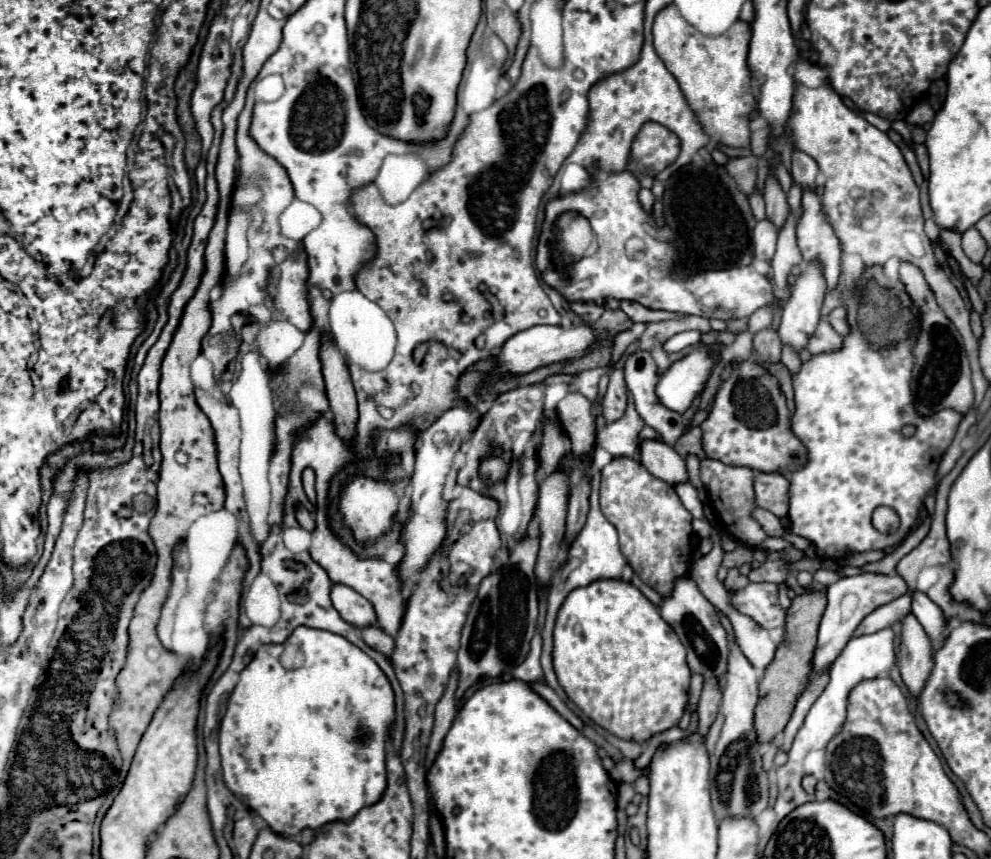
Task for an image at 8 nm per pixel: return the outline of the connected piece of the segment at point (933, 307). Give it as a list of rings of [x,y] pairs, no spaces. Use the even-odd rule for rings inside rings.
[[[910,263],[900,265],[900,281],[904,283],[906,293],[920,311],[920,333],[912,347],[914,355],[912,391],[914,391],[916,411],[922,415],[932,415],[942,409],[954,409],[960,415],[966,415],[974,405],[974,389],[970,383],[970,365],[964,353],[962,337],[954,329],[954,325],[948,325],[950,321],[938,307],[934,293],[930,293],[926,279],[922,277],[922,273],[918,273],[918,269],[914,269],[914,265]]]

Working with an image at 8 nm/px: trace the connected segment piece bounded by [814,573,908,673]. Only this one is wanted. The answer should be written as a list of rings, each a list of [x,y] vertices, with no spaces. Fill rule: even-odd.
[[[858,573],[852,577],[842,577],[836,583],[832,583],[828,587],[828,607],[826,607],[826,613],[822,617],[820,631],[818,631],[818,647],[814,653],[814,673],[826,669],[840,655],[840,651],[850,641],[854,629],[866,615],[870,615],[874,609],[898,599],[906,591],[908,591],[908,585],[898,573],[892,573],[892,575]]]

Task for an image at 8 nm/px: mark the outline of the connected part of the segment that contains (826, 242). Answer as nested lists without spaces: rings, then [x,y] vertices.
[[[804,191],[802,207],[804,213],[796,223],[798,247],[802,251],[804,263],[820,261],[822,277],[828,291],[832,291],[840,279],[840,241],[838,237],[834,237],[830,225],[826,225],[826,217],[822,217],[822,205],[816,193]]]

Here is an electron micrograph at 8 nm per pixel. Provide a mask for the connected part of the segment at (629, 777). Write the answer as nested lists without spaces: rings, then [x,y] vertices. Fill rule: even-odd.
[[[630,759],[614,761],[614,769],[610,771],[612,779],[618,781],[618,783],[634,783],[640,775],[648,775],[648,773],[650,773],[650,767],[638,769]]]

